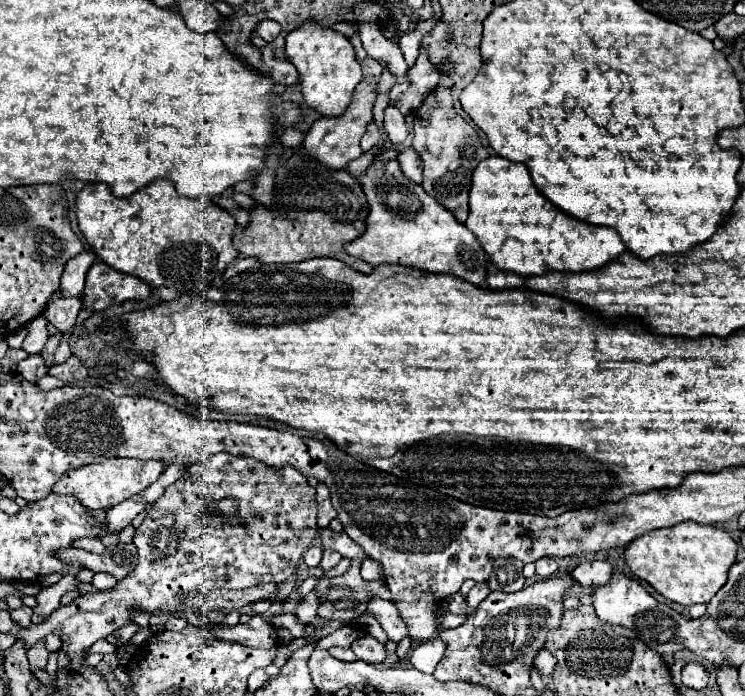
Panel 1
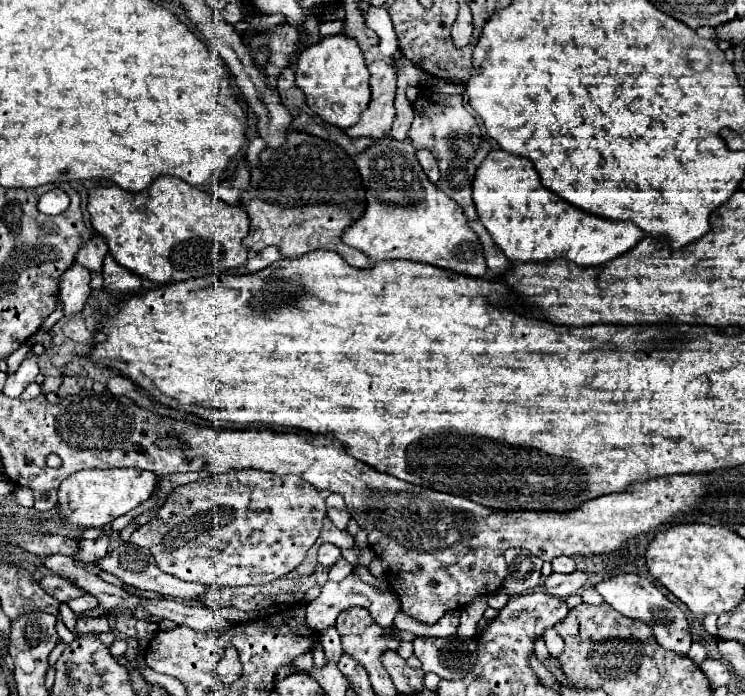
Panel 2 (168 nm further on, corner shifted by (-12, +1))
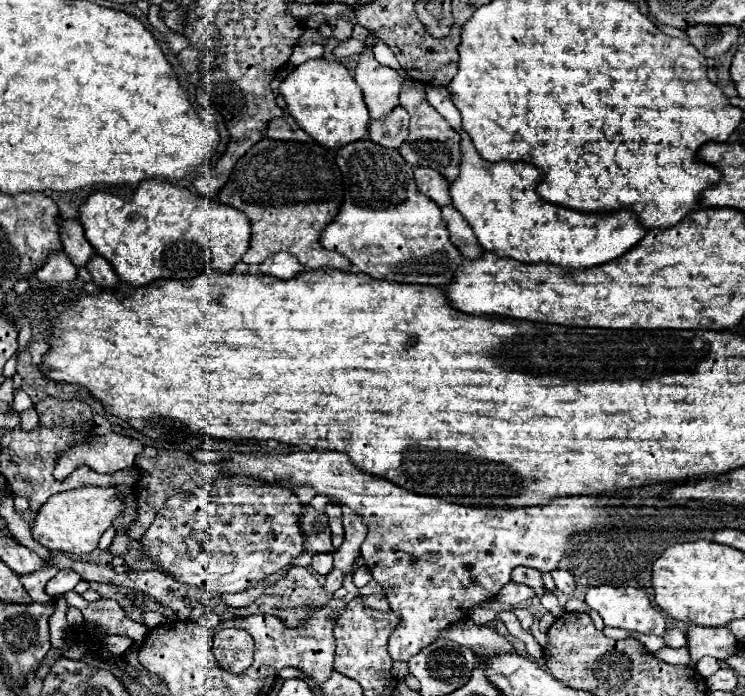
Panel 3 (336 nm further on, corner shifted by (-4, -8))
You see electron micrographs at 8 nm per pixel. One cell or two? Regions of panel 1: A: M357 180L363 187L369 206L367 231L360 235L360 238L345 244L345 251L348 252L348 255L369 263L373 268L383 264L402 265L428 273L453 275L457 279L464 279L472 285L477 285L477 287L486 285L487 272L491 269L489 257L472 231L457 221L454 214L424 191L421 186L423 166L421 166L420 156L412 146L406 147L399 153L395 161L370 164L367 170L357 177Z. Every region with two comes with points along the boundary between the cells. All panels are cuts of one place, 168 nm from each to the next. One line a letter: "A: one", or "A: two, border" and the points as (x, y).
A: two, border (397, 160), (401, 173), (406, 178), (420, 184)

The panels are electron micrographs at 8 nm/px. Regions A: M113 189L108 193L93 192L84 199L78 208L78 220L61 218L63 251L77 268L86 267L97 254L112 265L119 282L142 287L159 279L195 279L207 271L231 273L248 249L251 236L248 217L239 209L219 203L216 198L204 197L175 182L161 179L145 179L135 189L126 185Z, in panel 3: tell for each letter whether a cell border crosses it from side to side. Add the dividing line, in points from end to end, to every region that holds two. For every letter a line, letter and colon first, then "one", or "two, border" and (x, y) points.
A: two, border (78, 220), (85, 238), (95, 253)

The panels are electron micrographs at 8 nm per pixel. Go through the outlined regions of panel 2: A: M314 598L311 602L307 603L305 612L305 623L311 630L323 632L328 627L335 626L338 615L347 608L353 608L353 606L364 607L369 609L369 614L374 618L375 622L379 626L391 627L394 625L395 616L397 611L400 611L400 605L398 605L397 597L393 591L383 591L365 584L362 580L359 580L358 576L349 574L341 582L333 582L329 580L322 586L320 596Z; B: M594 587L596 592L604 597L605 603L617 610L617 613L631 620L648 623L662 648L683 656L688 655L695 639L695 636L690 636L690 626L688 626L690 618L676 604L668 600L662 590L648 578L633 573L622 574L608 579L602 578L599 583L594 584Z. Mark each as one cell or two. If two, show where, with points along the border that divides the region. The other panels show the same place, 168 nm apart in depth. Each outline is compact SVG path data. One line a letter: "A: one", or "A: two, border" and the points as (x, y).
A: one
B: one

